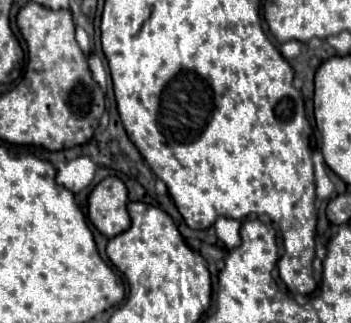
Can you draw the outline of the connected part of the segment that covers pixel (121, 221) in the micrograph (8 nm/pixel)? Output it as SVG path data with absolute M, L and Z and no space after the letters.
M117 177L103 179L89 197L89 219L105 235L117 237L131 227L127 213L127 187Z

